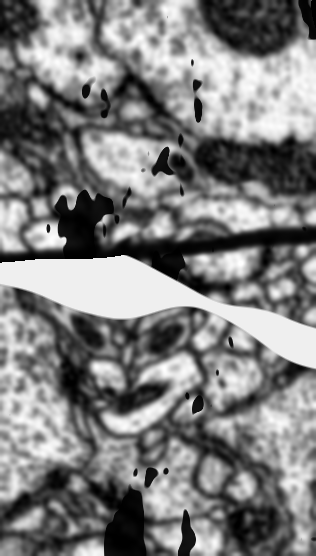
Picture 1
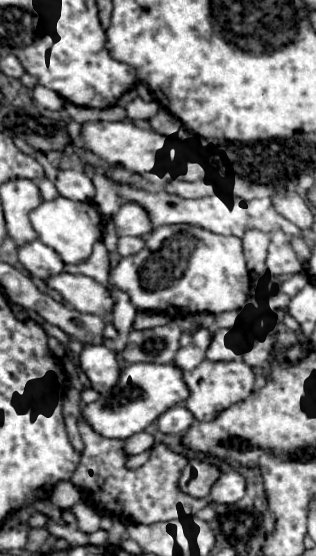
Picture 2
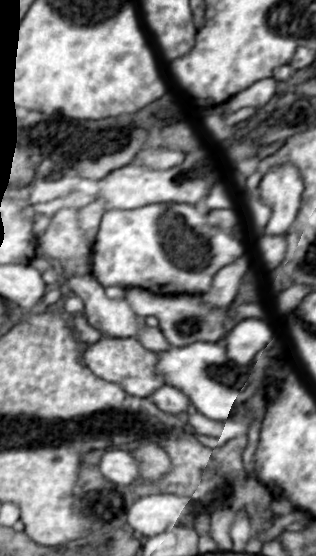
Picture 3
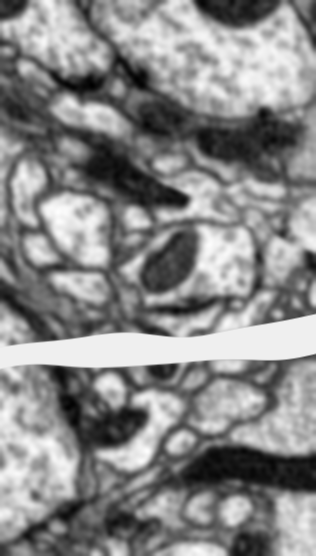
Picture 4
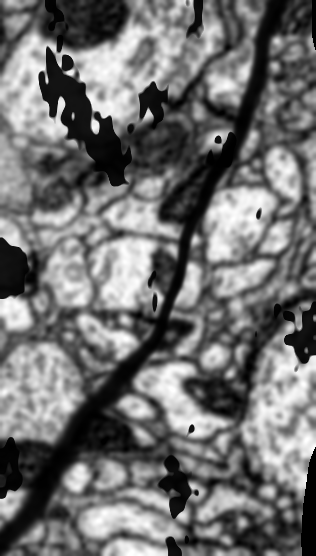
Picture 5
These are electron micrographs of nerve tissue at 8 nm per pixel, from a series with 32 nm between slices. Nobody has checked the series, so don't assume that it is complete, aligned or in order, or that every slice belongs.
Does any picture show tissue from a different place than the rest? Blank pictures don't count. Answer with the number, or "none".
none

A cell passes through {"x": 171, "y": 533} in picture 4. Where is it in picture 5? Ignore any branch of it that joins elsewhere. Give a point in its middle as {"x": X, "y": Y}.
{"x": 144, "y": 469}

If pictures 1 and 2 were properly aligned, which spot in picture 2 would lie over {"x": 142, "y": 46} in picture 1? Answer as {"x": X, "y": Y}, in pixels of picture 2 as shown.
{"x": 151, "y": 52}

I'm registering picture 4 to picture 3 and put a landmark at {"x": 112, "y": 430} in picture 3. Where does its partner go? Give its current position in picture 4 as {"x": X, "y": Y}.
{"x": 243, "y": 472}

